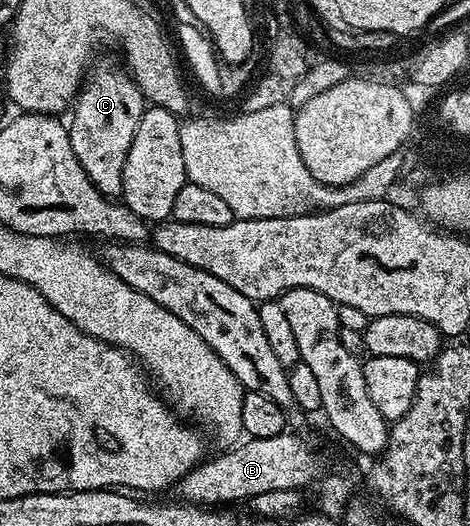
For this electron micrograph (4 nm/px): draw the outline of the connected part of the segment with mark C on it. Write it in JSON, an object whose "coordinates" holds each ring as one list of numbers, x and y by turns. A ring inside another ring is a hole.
{"coordinates":[[93,64,70,106,72,121,67,122,70,147,74,147,78,163,82,163,82,171,86,171,96,190,109,199,119,198,124,192,122,171,126,155,130,143,134,143,134,131,138,131,138,123,146,108,144,93,131,76,120,69]]}

